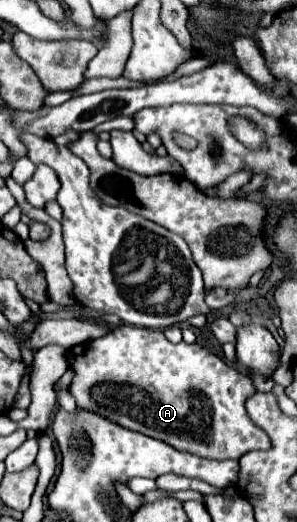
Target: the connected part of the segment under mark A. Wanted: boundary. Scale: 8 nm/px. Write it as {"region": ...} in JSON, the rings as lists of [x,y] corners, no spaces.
{"region":[[[119,325],[109,335],[75,345],[67,351],[67,363],[73,371],[69,385],[79,409],[93,411],[125,429],[161,439],[175,449],[209,457],[209,459],[237,459],[253,449],[269,449],[265,431],[255,429],[245,413],[245,401],[257,391],[247,373],[225,365],[217,355],[193,343],[169,343],[161,331],[133,325]]]}

